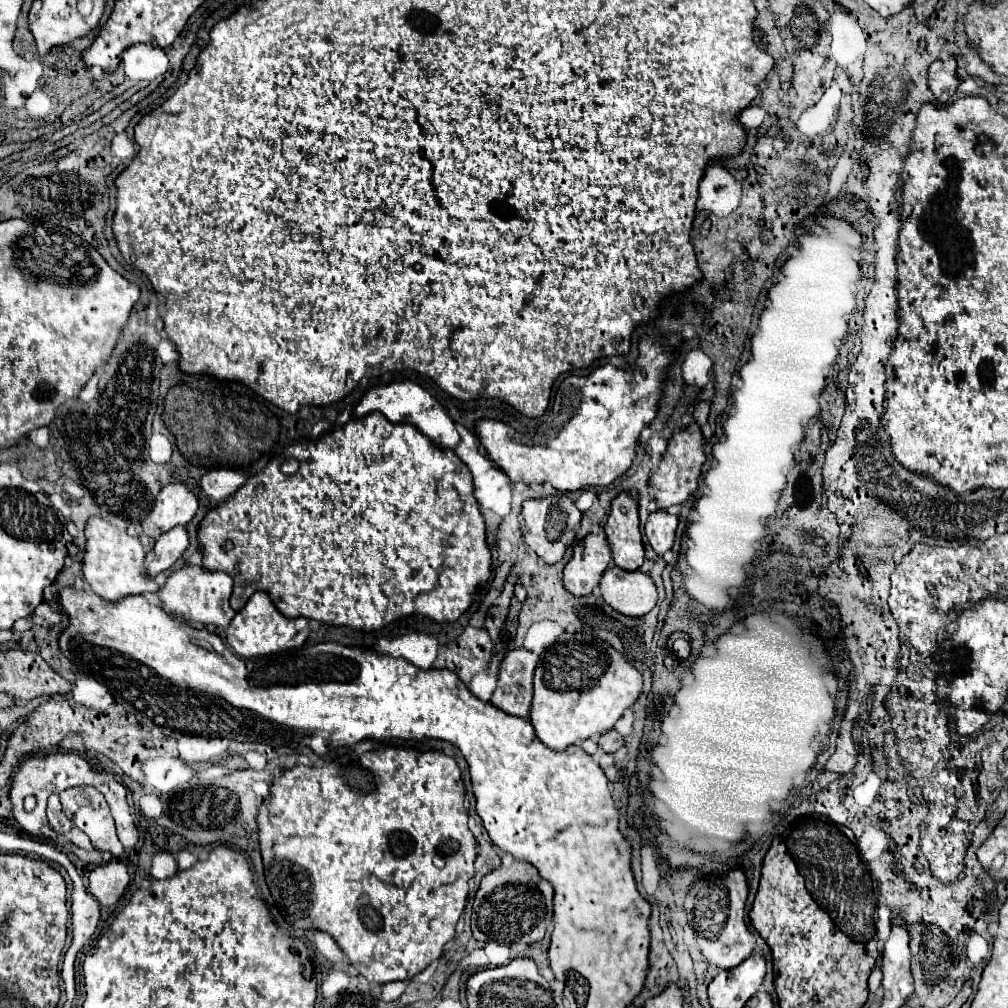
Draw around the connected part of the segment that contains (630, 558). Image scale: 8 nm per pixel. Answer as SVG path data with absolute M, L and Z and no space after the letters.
M627 492L619 494L609 512L609 520L605 524L607 542L611 546L613 562L623 570L637 570L643 562L643 540L639 530L639 514L637 514L637 498L631 498Z

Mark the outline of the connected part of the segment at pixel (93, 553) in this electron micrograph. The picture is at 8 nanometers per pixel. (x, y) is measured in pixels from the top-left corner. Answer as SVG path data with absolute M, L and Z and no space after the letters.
M91 518L85 528L87 536L87 552L83 558L83 576L89 582L91 590L99 594L107 602L117 602L129 594L145 594L145 592L157 592L159 586L151 576L145 574L145 548L139 538L129 536L127 532L121 532L113 524Z

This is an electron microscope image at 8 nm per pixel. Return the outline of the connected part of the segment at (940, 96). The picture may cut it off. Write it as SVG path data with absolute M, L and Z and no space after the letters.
M957 58L937 60L929 68L929 88L937 96L937 102L945 104L959 86L957 78Z

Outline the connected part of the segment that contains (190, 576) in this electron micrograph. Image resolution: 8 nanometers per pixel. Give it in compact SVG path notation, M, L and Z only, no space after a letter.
M183 566L169 574L165 586L157 592L163 600L163 608L173 614L181 616L187 622L195 624L213 624L213 626L229 626L235 616L235 610L229 606L229 596L233 590L233 580L225 572L209 572L203 566Z

